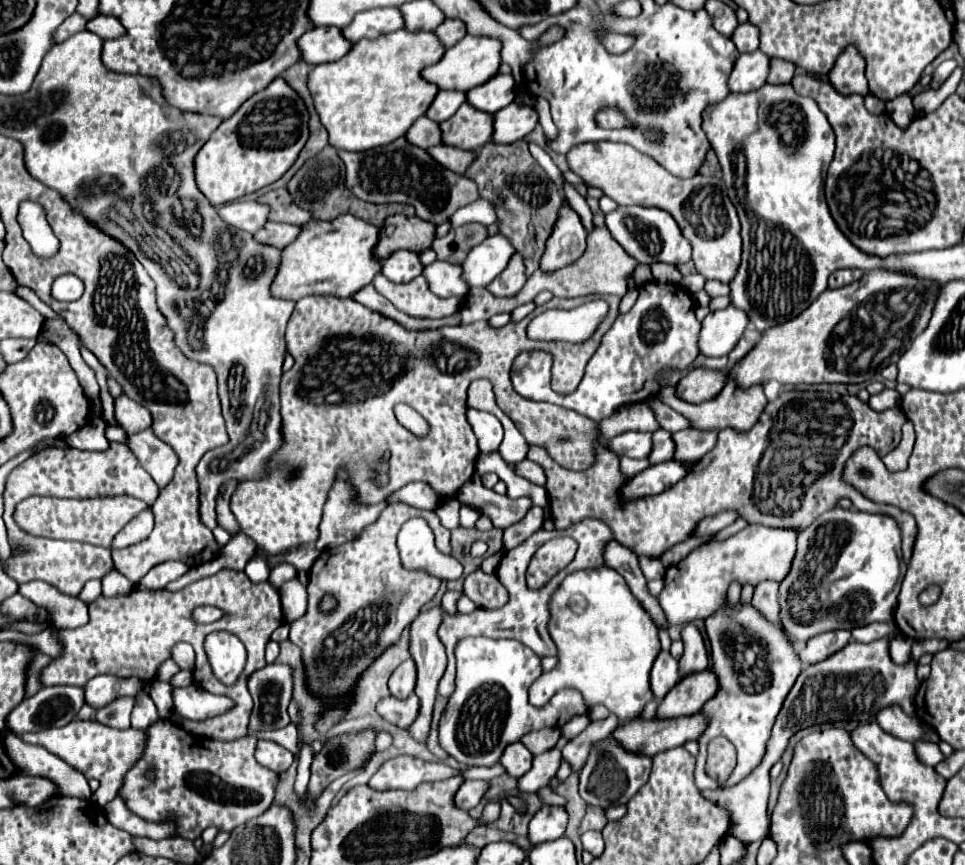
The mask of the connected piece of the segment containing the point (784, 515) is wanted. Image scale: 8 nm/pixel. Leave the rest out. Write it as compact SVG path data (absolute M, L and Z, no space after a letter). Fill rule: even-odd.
M786 391L780 393L776 401L770 401L770 409L764 409L762 419L764 421L758 421L758 425L746 433L722 429L716 447L696 463L688 477L654 497L644 497L638 501L620 501L620 489L628 477L620 471L618 455L602 447L596 453L596 463L586 471L570 471L560 467L546 453L546 449L536 445L530 447L528 459L542 465L546 471L546 491L556 529L566 529L586 517L596 517L606 521L616 541L632 549L636 555L658 559L676 543L690 539L698 521L724 509L736 509L748 519L748 523L762 523L766 527L792 527L802 531L824 511L830 511L838 499L848 497L860 511L892 515L898 521L902 529L904 561L910 563L910 551L916 541L914 517L894 505L854 501L858 491L842 479L844 463L856 449L872 447L878 457L884 457L900 443L900 429L906 423L906 417L898 407L876 413L868 403L854 395Z

